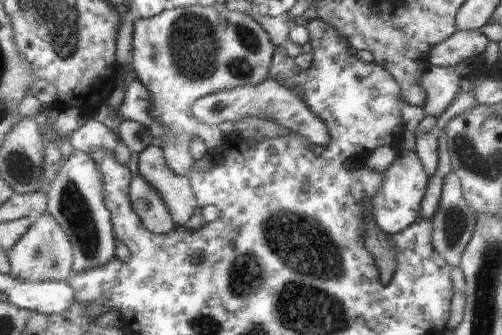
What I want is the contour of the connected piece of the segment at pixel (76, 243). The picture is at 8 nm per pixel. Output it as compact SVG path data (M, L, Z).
M74 150L69 158L61 163L53 182L46 186L48 197L46 211L63 228L72 245L73 273L91 271L105 266L116 257L116 237L110 209L107 209L102 194L103 174L99 166L87 155Z

